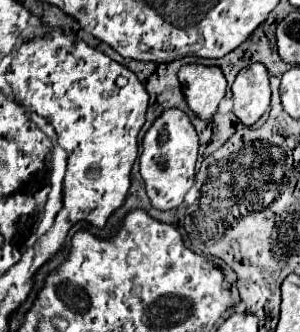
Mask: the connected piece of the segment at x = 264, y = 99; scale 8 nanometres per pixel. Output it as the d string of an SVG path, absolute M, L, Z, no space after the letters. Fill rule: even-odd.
M262 63L244 67L232 83L234 115L248 127L252 127L270 105L268 71Z

